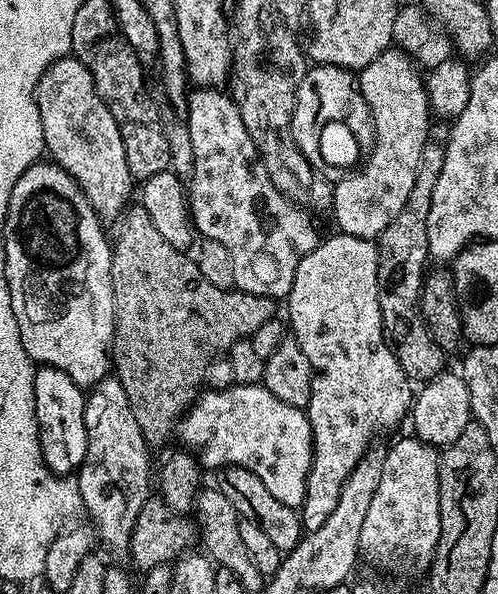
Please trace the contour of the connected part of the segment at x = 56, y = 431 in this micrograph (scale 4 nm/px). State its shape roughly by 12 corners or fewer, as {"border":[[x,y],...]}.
{"border":[[37,368],[44,462],[72,475],[86,455],[85,390],[66,371]]}

